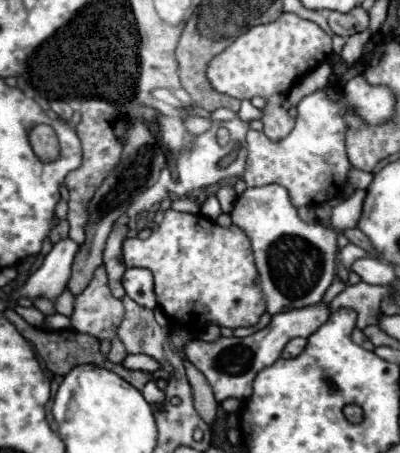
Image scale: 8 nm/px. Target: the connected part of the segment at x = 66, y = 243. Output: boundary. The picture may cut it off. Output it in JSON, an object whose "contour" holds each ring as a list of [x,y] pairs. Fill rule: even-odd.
{"contour":[[[61,238],[57,244],[53,244],[53,250],[45,256],[43,266],[31,274],[27,284],[21,288],[21,296],[31,300],[37,296],[57,298],[71,276],[71,262],[75,252],[77,244],[71,238]]]}

